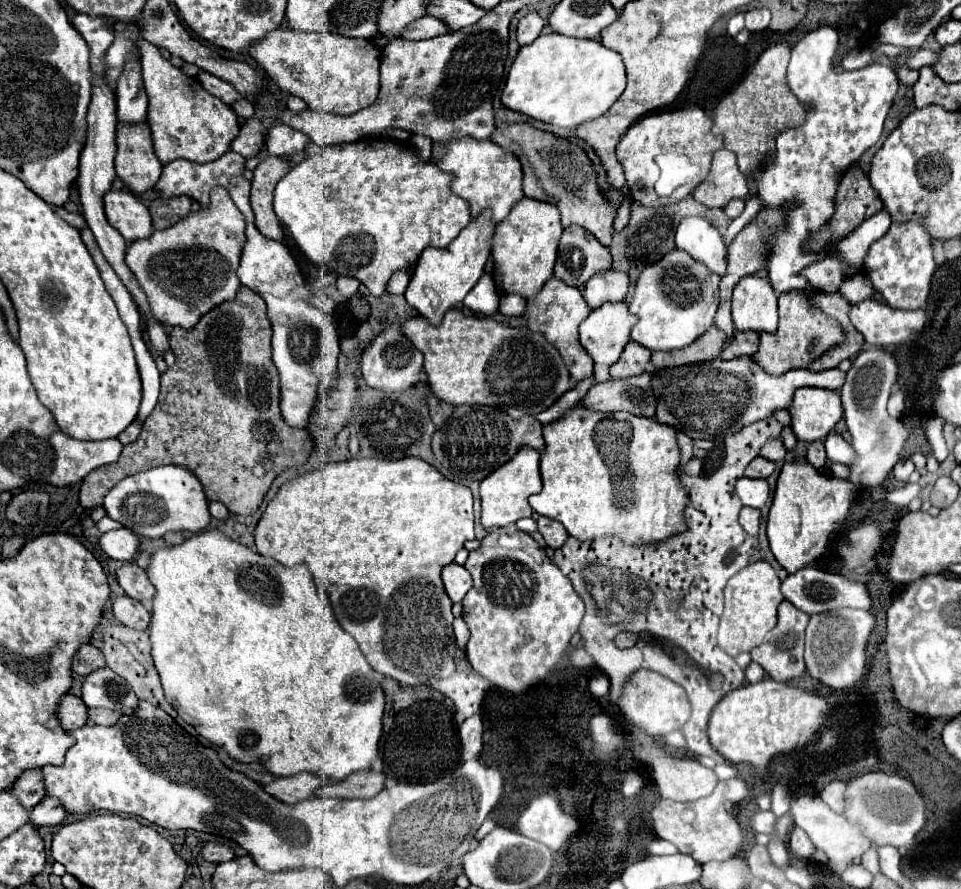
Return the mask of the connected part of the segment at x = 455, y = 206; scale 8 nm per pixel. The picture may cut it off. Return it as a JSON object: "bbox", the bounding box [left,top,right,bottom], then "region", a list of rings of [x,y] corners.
{"bbox":[276,138,472,298],"region":[[[366,138],[352,144],[322,148],[310,142],[306,152],[306,160],[296,164],[288,176],[276,184],[276,216],[310,260],[334,268],[340,276],[358,278],[378,298],[386,294],[386,284],[396,270],[414,266],[428,246],[448,246],[472,220],[468,202],[448,190],[452,176],[438,170],[432,162],[420,162],[408,144],[404,146],[390,138]]]}

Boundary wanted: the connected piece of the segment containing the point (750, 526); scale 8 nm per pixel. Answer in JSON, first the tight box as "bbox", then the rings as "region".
{"bbox":[740,508,760,536],"region":[[[742,508],[740,510],[740,524],[750,536],[758,536],[758,526],[760,526],[760,510],[752,508]]]}

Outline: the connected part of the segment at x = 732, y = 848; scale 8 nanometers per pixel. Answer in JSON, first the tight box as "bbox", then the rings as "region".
{"bbox":[652,792,744,864],"region":[[[714,792],[694,802],[674,802],[660,798],[652,810],[652,826],[660,838],[676,844],[682,854],[690,854],[698,864],[732,858],[744,840],[740,824],[724,808],[722,792]]]}

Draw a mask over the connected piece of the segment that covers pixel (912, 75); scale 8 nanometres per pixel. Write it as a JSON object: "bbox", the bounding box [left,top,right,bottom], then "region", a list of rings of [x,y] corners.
{"bbox":[896,66,918,86],"region":[[[906,66],[896,68],[896,74],[898,74],[898,80],[900,80],[904,86],[912,86],[912,84],[918,80],[918,70],[912,70],[912,68],[906,68]]]}

